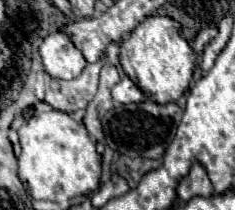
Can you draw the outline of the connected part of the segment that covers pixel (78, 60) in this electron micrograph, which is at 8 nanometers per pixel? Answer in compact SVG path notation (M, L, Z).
M61 30L49 34L39 46L39 56L43 68L49 76L61 80L73 80L81 74L83 66L87 66L83 54L71 46L71 40Z

